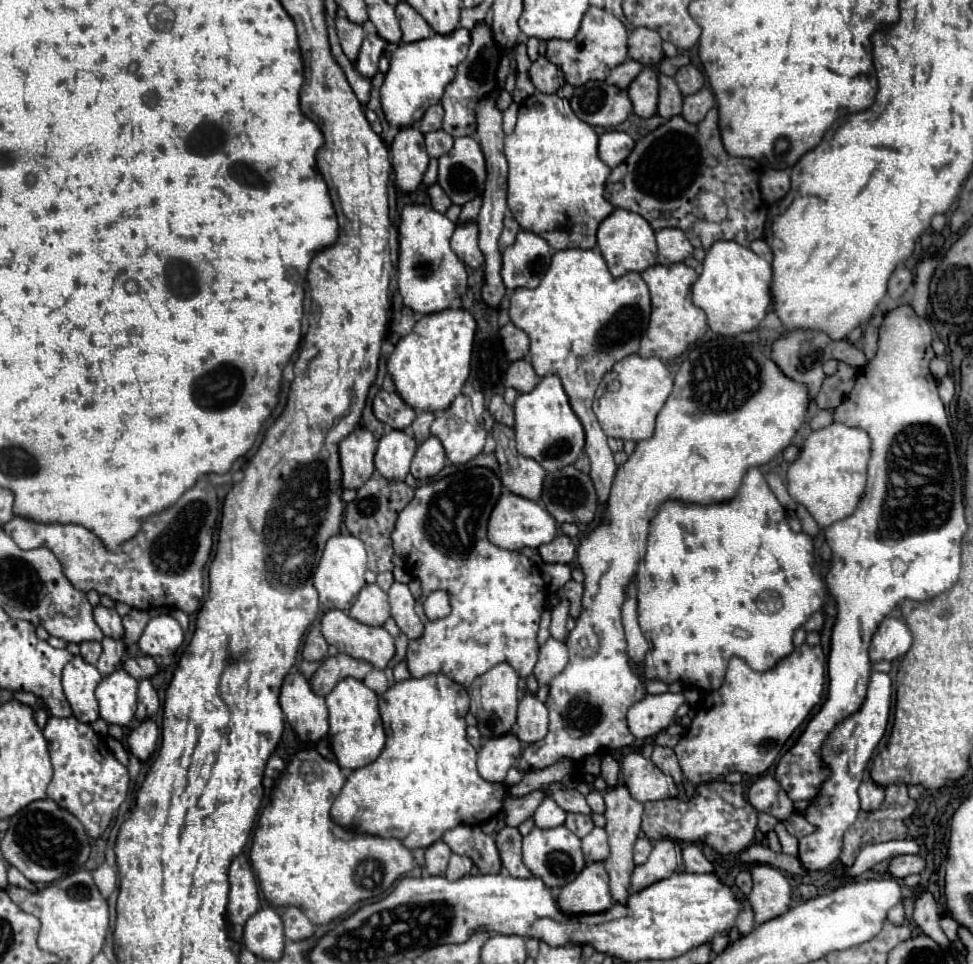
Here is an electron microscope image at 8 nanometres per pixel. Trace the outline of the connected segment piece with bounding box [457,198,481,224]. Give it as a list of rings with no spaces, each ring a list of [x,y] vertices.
[[[475,198],[475,200],[471,200],[469,204],[465,204],[465,206],[461,208],[461,214],[459,214],[457,224],[465,224],[465,220],[477,220],[479,208],[481,208],[481,198]]]

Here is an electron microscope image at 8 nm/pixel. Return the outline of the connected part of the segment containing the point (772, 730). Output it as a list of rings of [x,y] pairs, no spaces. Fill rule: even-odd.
[[[807,644],[795,648],[769,672],[755,672],[741,658],[731,658],[723,686],[705,696],[691,728],[673,748],[683,776],[693,784],[705,784],[729,772],[765,774],[787,738],[821,704],[827,680],[825,664],[821,646],[811,648]]]

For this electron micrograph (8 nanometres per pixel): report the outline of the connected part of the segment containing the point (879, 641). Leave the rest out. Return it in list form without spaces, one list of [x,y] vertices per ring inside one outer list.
[[[885,618],[873,640],[871,640],[871,650],[869,650],[869,660],[871,662],[881,662],[881,660],[895,660],[899,656],[905,656],[905,652],[911,648],[911,632],[907,624],[899,618]]]

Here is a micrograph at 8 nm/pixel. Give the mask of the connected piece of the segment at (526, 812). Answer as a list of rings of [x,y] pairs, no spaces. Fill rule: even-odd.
[[[533,790],[531,794],[523,796],[523,798],[505,798],[503,802],[503,810],[507,812],[507,824],[509,826],[519,826],[521,822],[529,820],[533,816],[533,812],[537,810],[537,806],[543,802],[545,794],[543,790]]]

